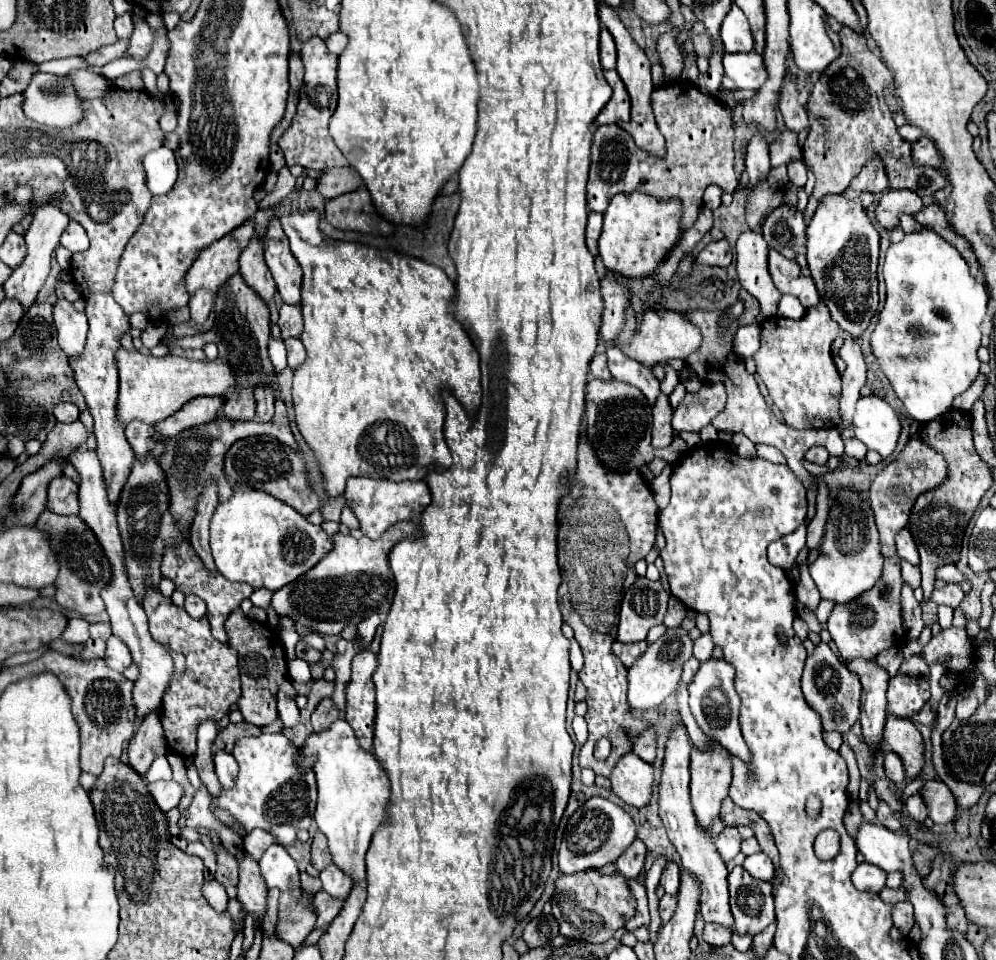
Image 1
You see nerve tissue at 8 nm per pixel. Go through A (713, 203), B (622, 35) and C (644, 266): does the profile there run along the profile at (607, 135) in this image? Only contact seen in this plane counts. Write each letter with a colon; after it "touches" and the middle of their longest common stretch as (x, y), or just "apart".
A: touches (706, 188)
B: touches (658, 130)
C: touches (651, 197)

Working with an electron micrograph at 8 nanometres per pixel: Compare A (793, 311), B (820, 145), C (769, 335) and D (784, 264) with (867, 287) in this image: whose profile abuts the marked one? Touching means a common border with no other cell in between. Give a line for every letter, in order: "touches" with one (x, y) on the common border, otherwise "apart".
A: apart
B: touches (831, 193)
C: touches (831, 316)
D: touches (815, 287)

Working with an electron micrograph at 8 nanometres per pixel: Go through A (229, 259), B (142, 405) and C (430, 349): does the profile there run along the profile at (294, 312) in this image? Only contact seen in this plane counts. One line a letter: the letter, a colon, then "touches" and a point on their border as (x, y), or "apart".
A: apart
B: apart
C: touches (302, 318)

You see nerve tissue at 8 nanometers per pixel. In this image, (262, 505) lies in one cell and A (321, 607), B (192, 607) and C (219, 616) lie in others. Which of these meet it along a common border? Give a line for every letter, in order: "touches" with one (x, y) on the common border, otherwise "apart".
A: touches (307, 570)
B: apart
C: touches (235, 581)

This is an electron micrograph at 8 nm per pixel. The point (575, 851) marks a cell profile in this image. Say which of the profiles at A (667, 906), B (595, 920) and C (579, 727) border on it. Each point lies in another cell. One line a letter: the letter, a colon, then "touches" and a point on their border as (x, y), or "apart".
A: apart
B: touches (579, 872)
C: apart

